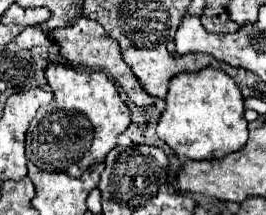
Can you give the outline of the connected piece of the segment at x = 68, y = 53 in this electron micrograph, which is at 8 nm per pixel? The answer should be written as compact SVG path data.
M78 18L78 20L72 20L70 26L66 28L58 28L54 32L50 32L52 40L58 44L60 48L60 54L72 64L72 66L78 66L78 68L88 68L88 70L102 70L102 72L110 72L112 80L116 80L122 90L128 94L128 98L140 106L140 108L146 108L150 104L154 104L154 98L150 98L146 94L146 90L140 86L140 82L136 80L136 76L130 72L128 64L122 60L122 52L120 52L120 46L114 38L110 38L104 28L98 24L98 22L92 22L88 18Z

